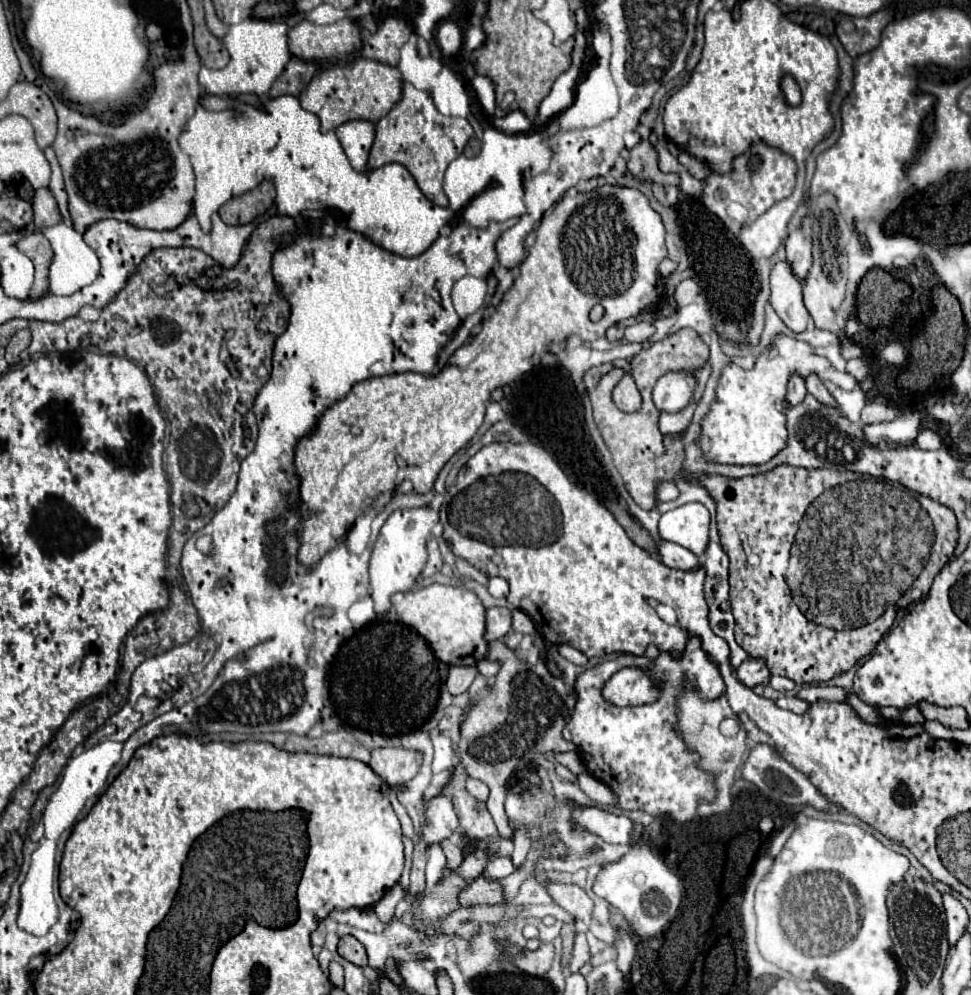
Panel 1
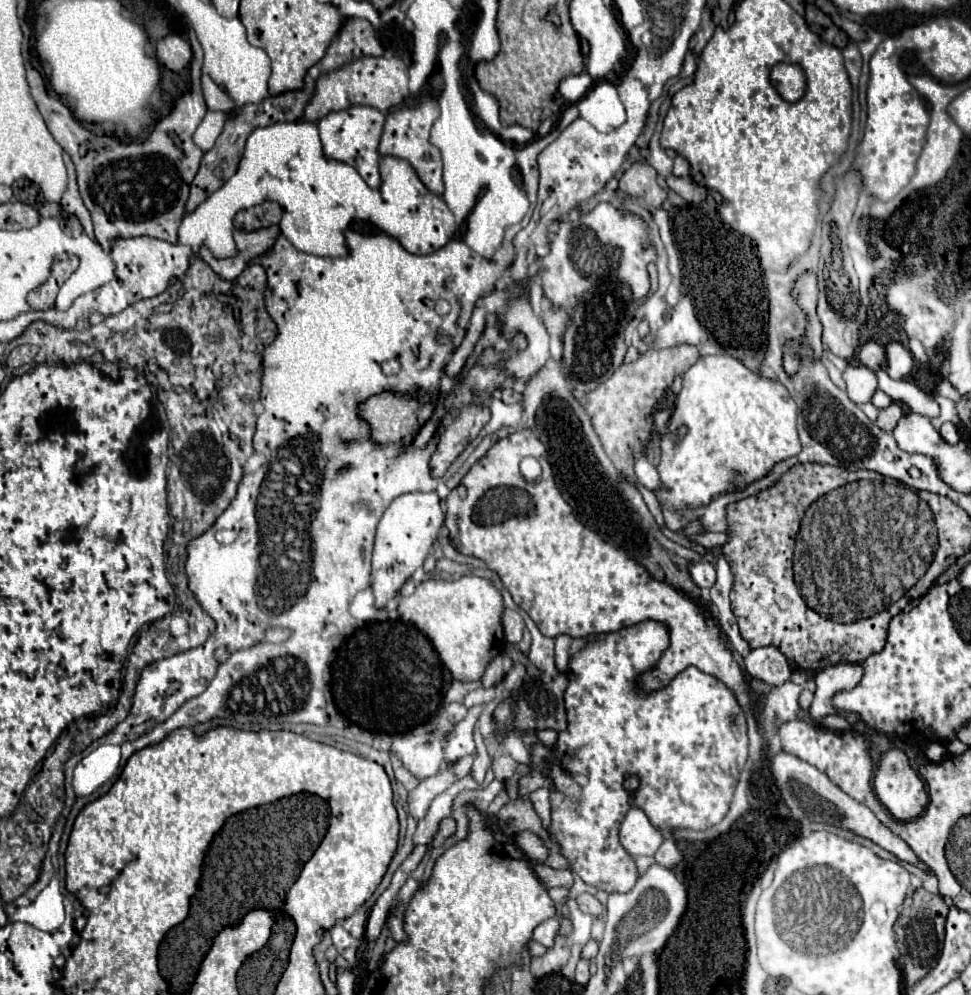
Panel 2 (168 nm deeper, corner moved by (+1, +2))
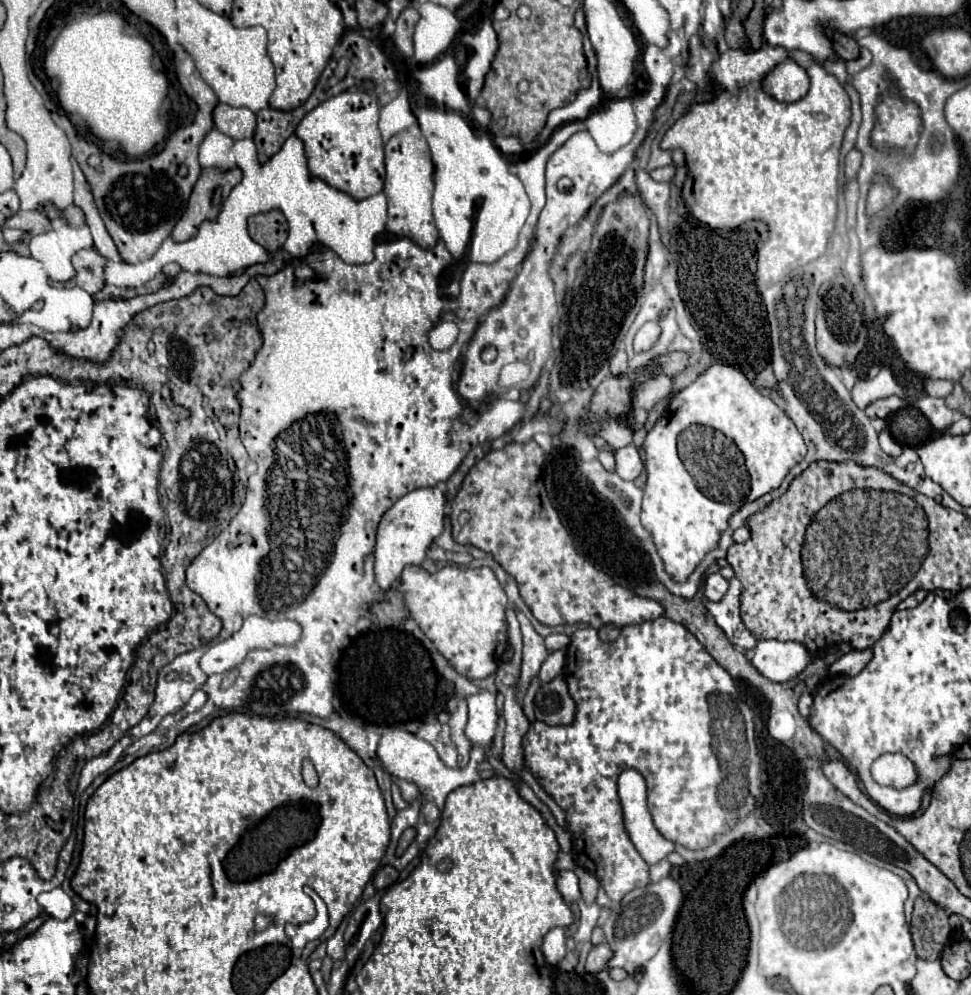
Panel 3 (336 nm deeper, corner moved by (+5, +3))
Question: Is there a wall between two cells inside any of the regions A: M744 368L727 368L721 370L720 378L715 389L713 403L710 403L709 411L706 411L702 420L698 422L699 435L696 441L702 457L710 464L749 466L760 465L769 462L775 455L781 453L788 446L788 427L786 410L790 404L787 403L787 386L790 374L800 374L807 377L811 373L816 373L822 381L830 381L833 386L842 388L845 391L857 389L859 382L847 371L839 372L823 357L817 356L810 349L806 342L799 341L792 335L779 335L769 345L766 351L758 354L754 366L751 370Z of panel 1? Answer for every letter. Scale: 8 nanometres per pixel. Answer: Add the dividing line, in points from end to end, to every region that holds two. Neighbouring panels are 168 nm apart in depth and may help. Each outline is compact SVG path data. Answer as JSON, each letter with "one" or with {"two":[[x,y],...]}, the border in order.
{"A":"one"}

